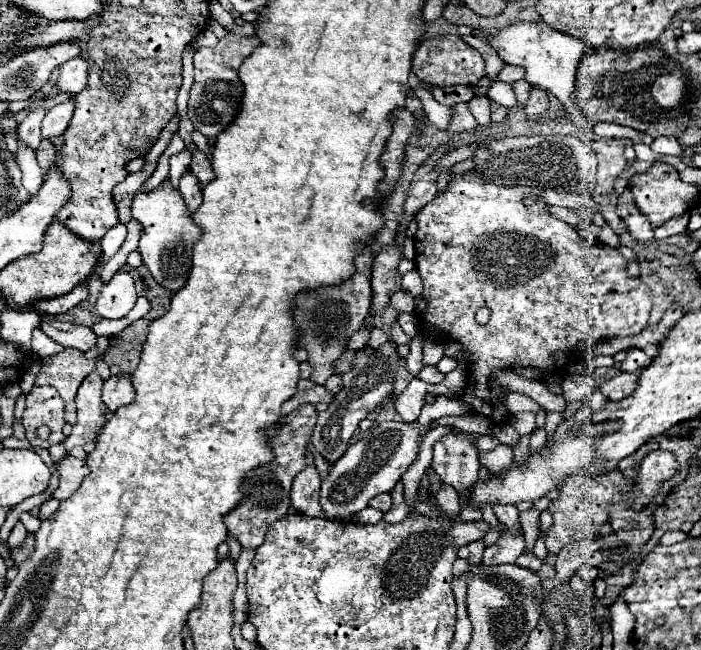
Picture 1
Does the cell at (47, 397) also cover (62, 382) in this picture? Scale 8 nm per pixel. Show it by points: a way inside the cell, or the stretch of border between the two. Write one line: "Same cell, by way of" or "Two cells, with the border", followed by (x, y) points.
Two cells, with the border (35, 386), (50, 386), (53, 387), (60, 394), (61, 400), (64, 400), (65, 403), (65, 424)

